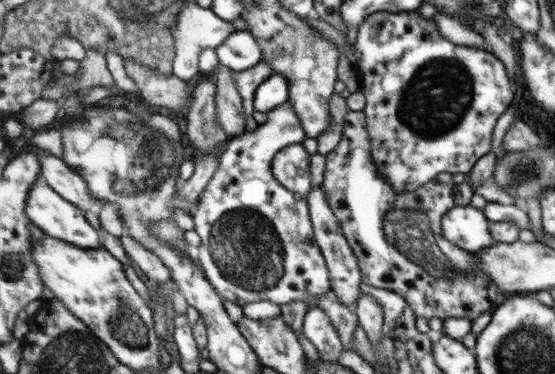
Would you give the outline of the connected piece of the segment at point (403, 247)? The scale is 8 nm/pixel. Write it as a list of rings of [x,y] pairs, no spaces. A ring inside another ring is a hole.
[[[362,110],[352,111],[344,117],[341,141],[326,157],[322,189],[334,215],[339,219],[342,233],[352,247],[362,274],[362,283],[399,294],[414,311],[415,318],[470,318],[474,320],[492,311],[494,306],[506,300],[506,294],[496,283],[488,279],[474,263],[474,252],[454,245],[442,234],[442,220],[455,206],[458,206],[458,178],[452,173],[440,173],[426,186],[408,191],[394,191],[392,183],[376,171],[372,161],[370,135],[366,130],[367,122]]]

